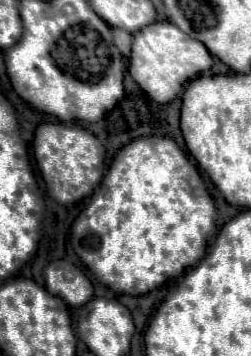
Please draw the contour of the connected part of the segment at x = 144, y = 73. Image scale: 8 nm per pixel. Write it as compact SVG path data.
M157 21L141 29L133 39L133 53L129 61L129 73L135 83L157 103L171 103L185 87L189 79L207 71L213 65L209 51L201 41L181 33L173 23Z

